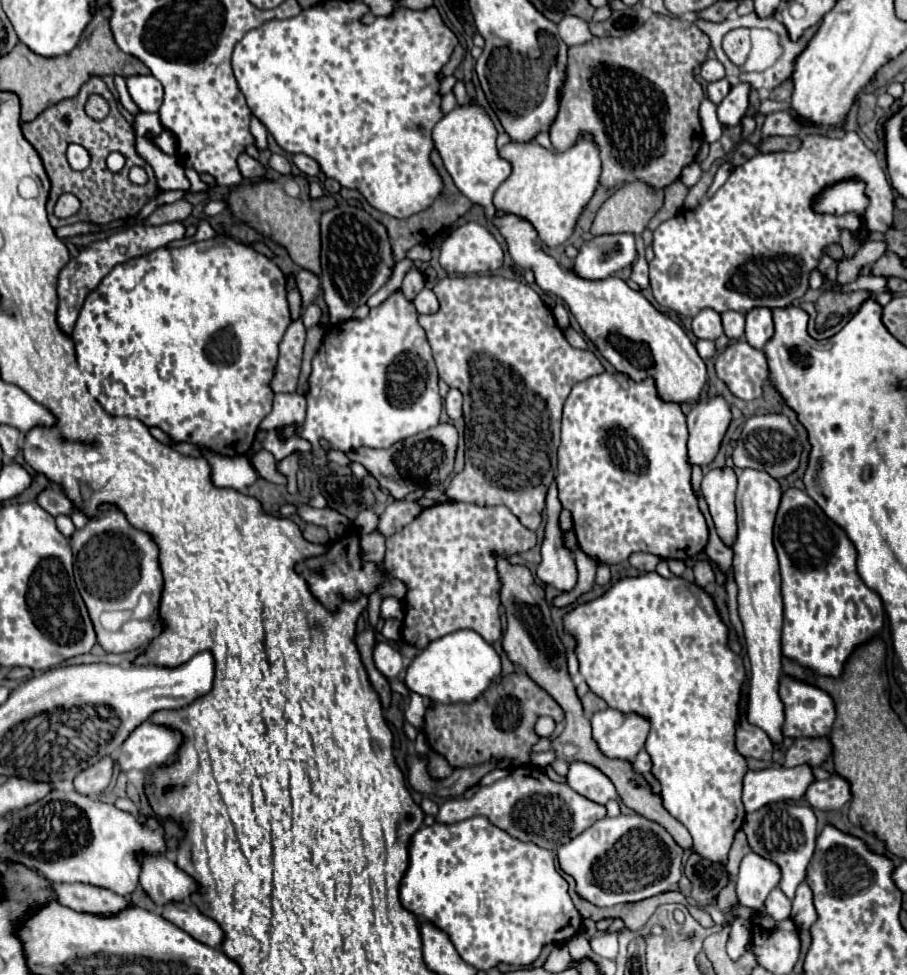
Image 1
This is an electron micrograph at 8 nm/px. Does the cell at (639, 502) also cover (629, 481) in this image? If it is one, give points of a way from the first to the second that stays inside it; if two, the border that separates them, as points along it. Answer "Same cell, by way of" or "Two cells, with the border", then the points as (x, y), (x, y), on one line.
Same cell, by way of (634, 492)

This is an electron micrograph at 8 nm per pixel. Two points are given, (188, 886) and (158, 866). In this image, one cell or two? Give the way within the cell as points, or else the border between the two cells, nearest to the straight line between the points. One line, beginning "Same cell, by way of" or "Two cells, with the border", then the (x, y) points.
Same cell, by way of (172, 879)

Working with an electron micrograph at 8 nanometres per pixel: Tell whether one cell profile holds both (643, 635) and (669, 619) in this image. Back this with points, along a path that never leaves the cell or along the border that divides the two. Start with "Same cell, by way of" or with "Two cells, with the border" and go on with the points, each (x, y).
Same cell, by way of (654, 623)

